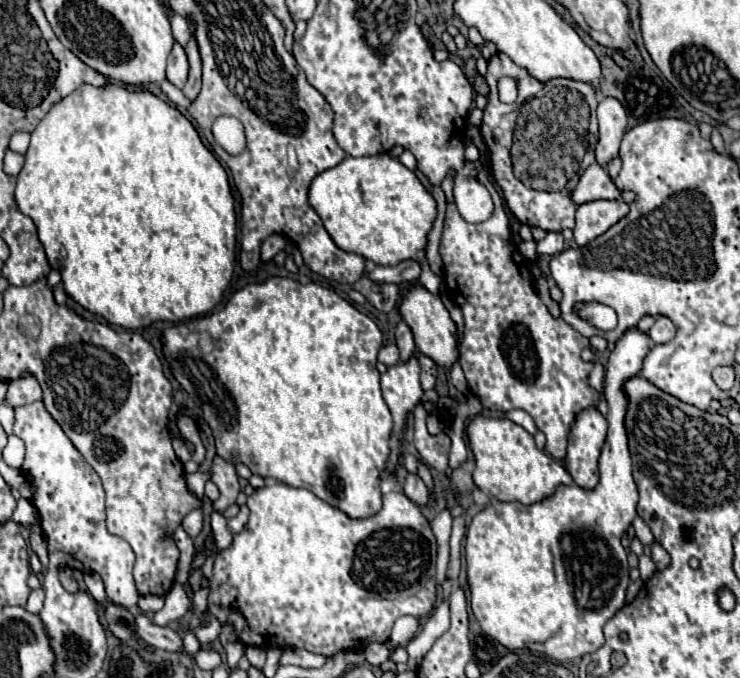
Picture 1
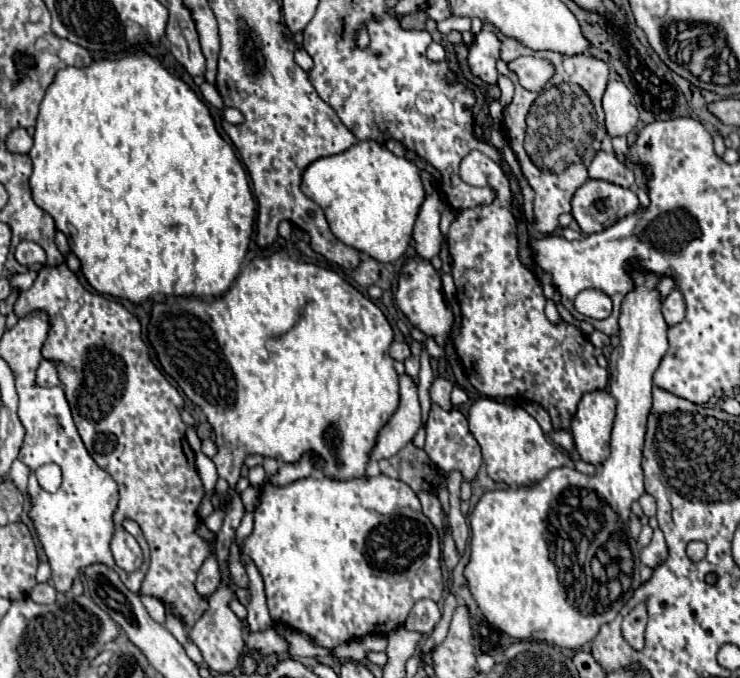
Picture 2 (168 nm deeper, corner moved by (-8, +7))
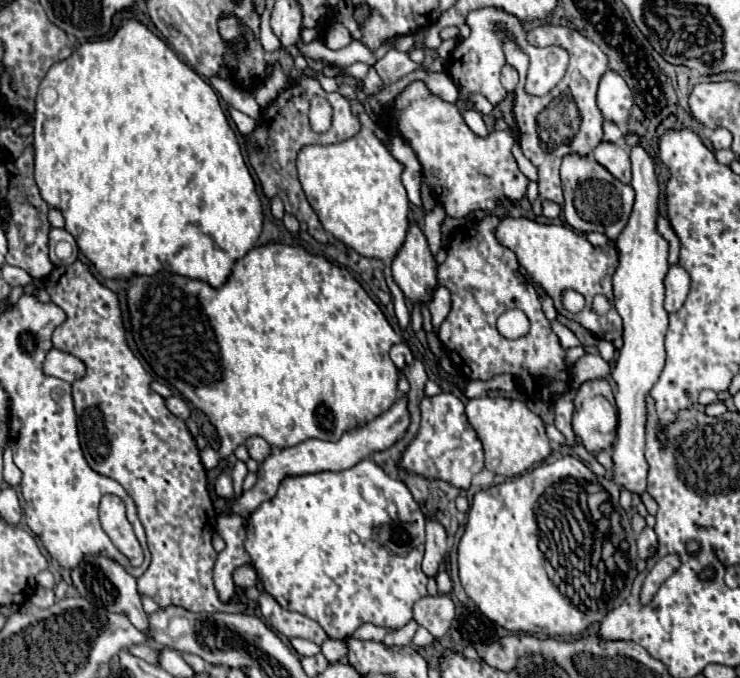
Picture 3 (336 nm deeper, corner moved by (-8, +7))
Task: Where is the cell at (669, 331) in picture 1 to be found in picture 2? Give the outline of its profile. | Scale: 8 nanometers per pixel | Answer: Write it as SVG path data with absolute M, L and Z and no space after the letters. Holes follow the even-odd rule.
M673 288L671 294L665 298L663 316L665 316L665 322L669 326L675 326L685 318L685 302L683 302L683 296L677 288Z

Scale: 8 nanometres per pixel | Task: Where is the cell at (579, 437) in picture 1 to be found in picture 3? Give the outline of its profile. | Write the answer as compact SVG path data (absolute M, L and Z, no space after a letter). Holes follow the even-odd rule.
M589 380L581 384L575 396L575 412L573 412L573 432L583 442L583 446L597 454L601 450L611 450L617 436L617 406L613 398L613 390L607 380Z

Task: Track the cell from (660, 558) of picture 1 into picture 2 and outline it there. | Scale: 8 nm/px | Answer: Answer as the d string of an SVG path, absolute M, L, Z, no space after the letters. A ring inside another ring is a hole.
M657 528L657 530L653 530L651 542L641 550L640 560L649 568L655 568L657 564L665 562L665 556L667 556L667 544L665 544L663 532Z

